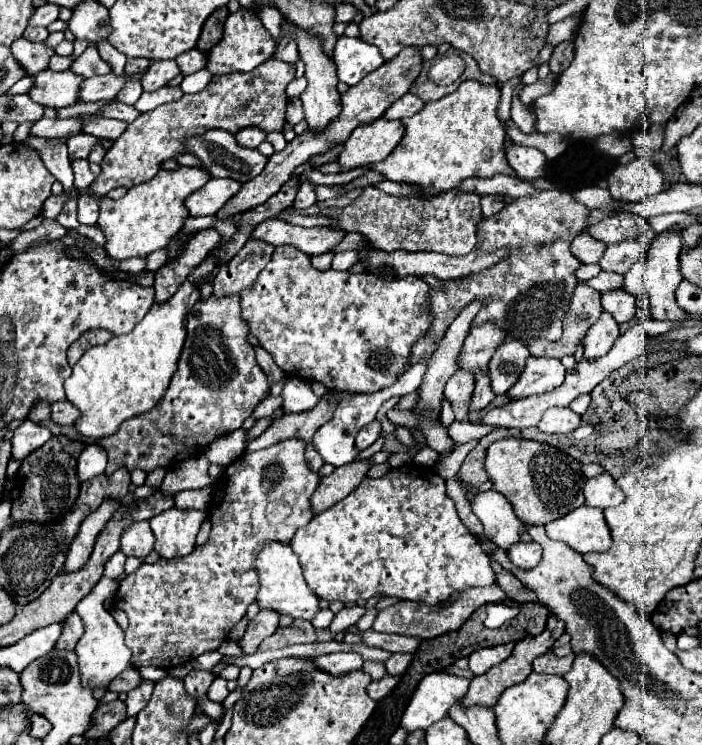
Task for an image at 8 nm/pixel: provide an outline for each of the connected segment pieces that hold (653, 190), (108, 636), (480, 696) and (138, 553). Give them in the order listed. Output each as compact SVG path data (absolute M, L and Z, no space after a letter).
M635 157L627 165L619 165L607 177L607 183L613 199L629 203L639 203L665 189L661 171L655 169L647 157Z
M102 576L97 585L93 587L93 591L87 597L83 597L75 607L75 611L79 613L79 617L83 619L83 625L85 625L85 633L75 647L75 653L79 657L79 671L83 677L83 685L89 685L91 689L107 687L109 681L115 679L123 669L131 667L131 663L129 663L131 651L123 643L123 629L119 629L117 621L103 607L103 601L115 596L117 589L118 583L115 579Z
M551 615L551 617L547 619L547 629L545 629L541 635L537 635L537 637L527 637L527 639L519 641L519 643L515 645L513 655L511 655L509 659L505 659L501 665L493 667L493 669L491 669L491 671L487 671L485 675L473 677L471 687L469 687L469 693L463 697L461 705L463 705L463 707L473 707L473 705L493 707L493 705L495 705L495 701L501 697L501 693L503 693L507 687L517 685L517 683L521 683L521 681L525 681L525 679L527 679L527 675L533 671L533 667L531 667L533 659L535 659L535 657L539 657L539 655L543 655L543 653L547 653L547 651L553 647L553 643L557 641L557 637L561 637L561 633L563 633L563 631L565 631L563 621L559 621L555 615Z
M137 521L131 523L123 533L121 533L121 551L125 555L133 557L147 557L153 551L153 533L149 527L149 521Z

